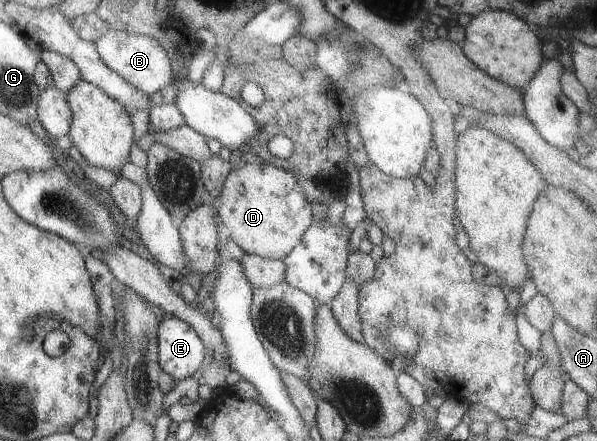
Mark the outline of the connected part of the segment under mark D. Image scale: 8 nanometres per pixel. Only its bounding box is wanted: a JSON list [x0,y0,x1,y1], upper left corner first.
[215,160,314,259]

